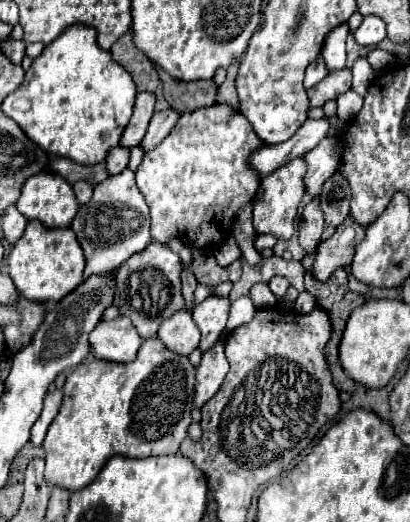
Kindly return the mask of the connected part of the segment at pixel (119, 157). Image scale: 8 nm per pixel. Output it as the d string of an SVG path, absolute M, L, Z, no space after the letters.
M122 146L112 148L108 152L108 156L106 156L106 170L108 170L108 174L120 174L128 166L128 156L130 156L130 150L126 150Z

